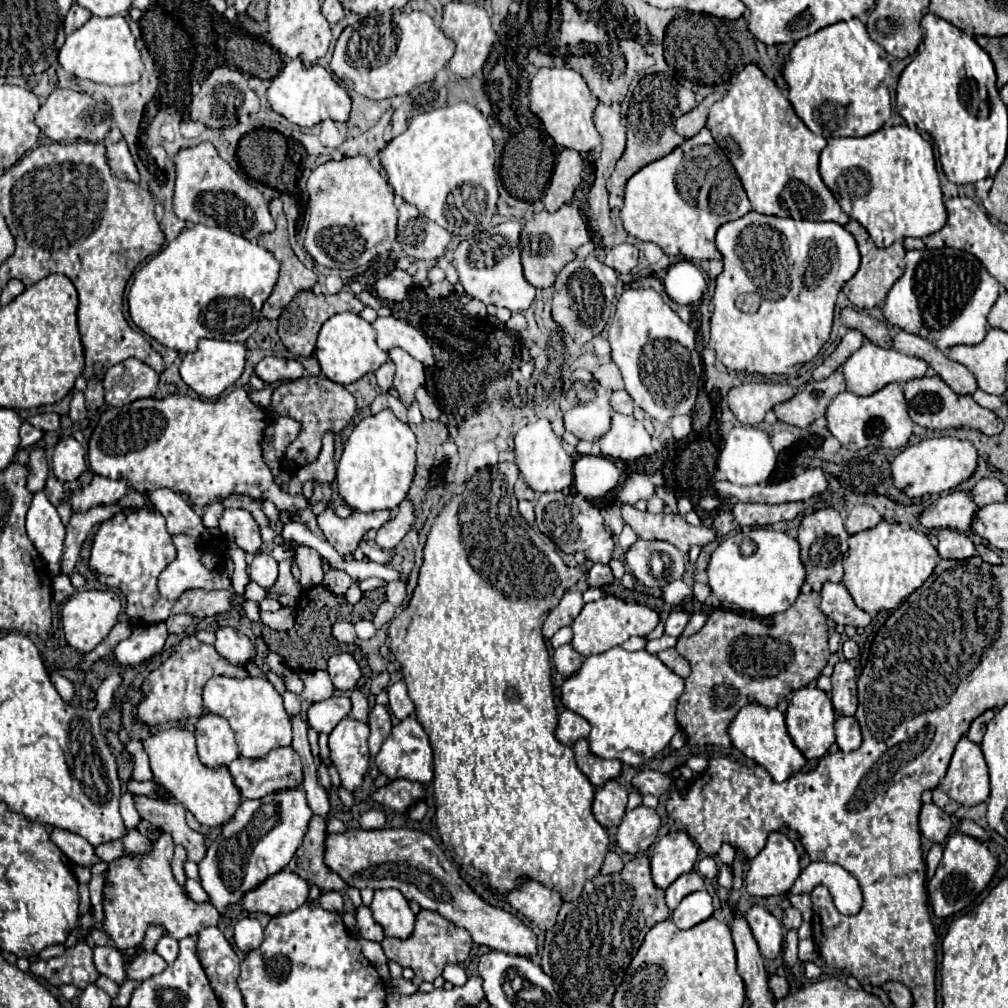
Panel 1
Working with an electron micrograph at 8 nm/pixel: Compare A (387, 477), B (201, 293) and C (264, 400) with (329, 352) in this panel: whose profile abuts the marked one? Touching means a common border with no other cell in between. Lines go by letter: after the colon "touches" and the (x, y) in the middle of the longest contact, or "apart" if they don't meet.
A: apart
B: apart
C: apart

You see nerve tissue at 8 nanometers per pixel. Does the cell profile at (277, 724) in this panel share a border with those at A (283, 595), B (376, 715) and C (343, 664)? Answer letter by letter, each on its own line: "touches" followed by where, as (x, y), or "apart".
A: apart
B: apart
C: apart

